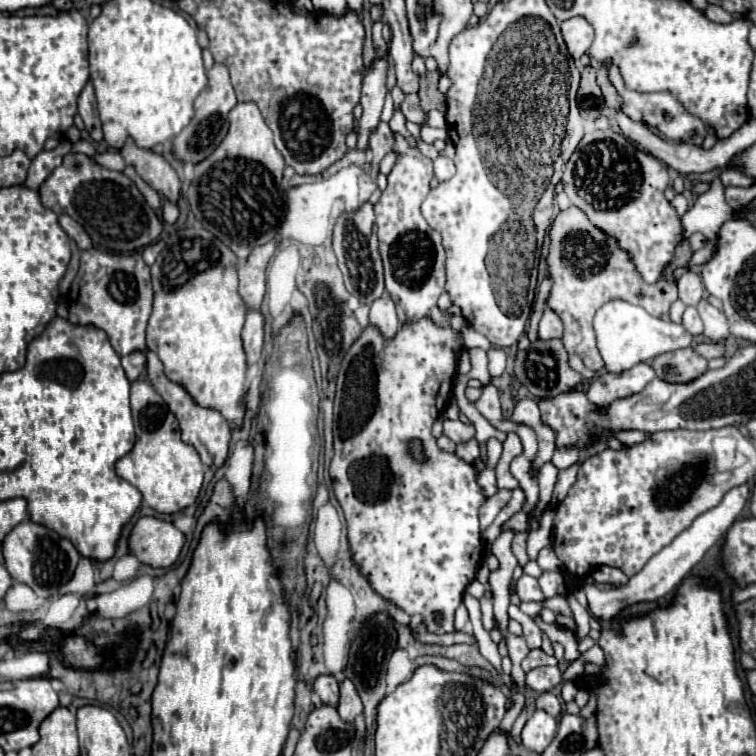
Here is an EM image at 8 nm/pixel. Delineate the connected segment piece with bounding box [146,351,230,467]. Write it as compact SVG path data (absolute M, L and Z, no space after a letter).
M148 351L146 357L148 357L148 363L146 363L148 379L150 379L152 387L156 389L156 393L168 403L170 411L176 415L176 419L180 423L180 431L182 431L182 441L186 441L186 443L196 447L196 451L198 451L198 455L200 455L204 465L220 467L228 457L228 443L230 443L230 425L228 425L228 421L216 409L200 407L182 385L170 381L162 371L160 359L152 351Z

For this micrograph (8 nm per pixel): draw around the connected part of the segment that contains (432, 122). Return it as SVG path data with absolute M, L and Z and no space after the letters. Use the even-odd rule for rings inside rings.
M430 111L426 113L426 123L434 128L446 128L446 117L442 111Z

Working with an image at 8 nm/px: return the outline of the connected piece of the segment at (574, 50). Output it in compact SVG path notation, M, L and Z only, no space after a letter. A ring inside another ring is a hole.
M572 17L572 19L564 21L560 25L560 29L562 29L564 43L568 47L568 53L574 59L580 59L584 53L588 53L588 49L592 45L592 39L594 39L594 31L592 31L592 27L588 25L586 19Z

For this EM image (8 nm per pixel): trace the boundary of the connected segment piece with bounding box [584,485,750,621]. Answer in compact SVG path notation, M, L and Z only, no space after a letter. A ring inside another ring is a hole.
M740 485L738 489L730 489L714 509L708 509L706 513L698 515L688 529L684 529L670 545L666 545L660 553L656 553L644 565L644 569L640 573L630 577L630 581L626 585L618 585L618 587L612 587L608 591L602 591L602 589L598 589L594 585L584 585L590 615L594 615L600 621L610 621L612 617L616 617L628 605L634 605L634 603L654 603L654 601L662 599L664 595L668 595L702 561L706 551L722 535L726 535L730 525L742 513L748 497L750 497L750 487L748 485Z

